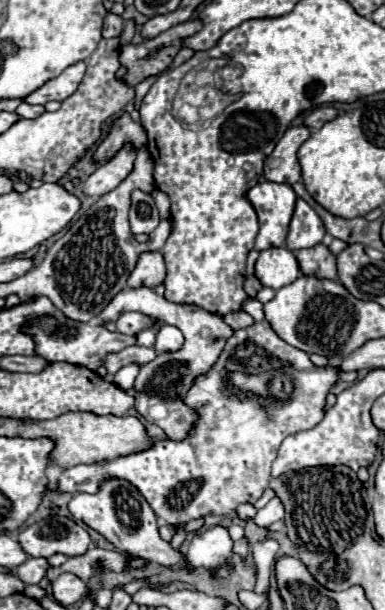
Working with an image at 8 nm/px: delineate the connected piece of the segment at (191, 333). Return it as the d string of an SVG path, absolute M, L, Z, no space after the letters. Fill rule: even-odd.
M145 286L135 288L135 290L133 288L121 290L109 302L109 306L99 314L99 320L105 322L105 324L117 322L117 318L123 312L131 312L131 310L159 318L165 324L177 326L185 334L185 344L183 344L181 350L177 350L175 354L169 354L169 356L157 356L153 362L145 364L139 370L139 376L135 380L135 410L147 422L161 426L169 438L181 440L181 438L187 436L189 428L193 426L193 422L197 418L195 412L181 402L181 398L189 390L193 378L199 376L199 374L205 374L215 364L217 356L221 354L221 350L225 346L225 340L233 334L233 330L217 314L211 314L211 312L207 312L201 306L195 306L195 304L167 302L163 296L157 296L155 290L145 288Z

